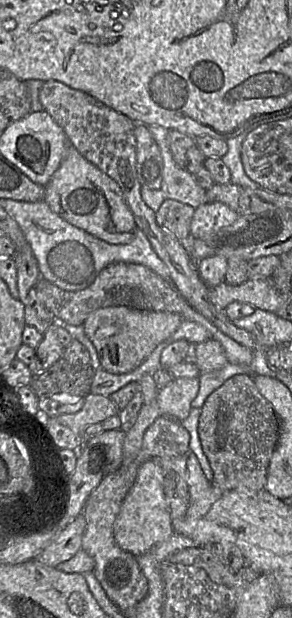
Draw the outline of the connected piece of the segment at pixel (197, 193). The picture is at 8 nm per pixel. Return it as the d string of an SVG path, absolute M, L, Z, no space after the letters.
M150 125L148 131L160 150L163 162L160 190L165 194L166 199L179 201L193 208L207 203L207 190L195 182L191 173L178 167L174 162L168 143L169 130L158 125Z

